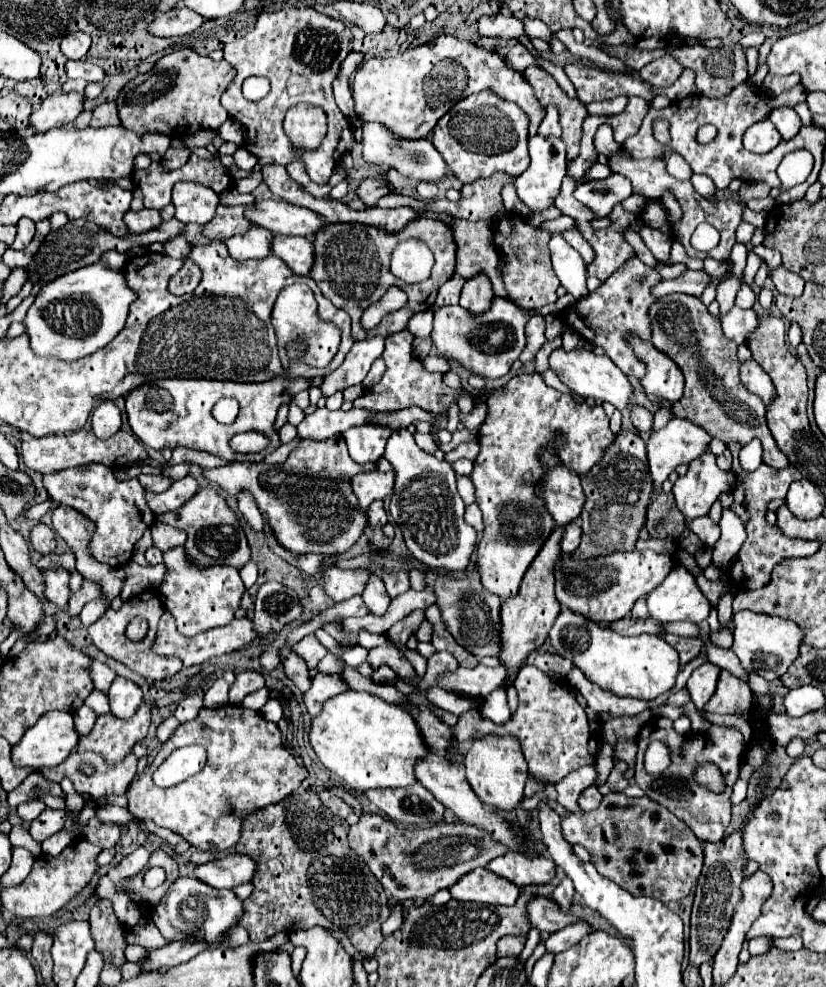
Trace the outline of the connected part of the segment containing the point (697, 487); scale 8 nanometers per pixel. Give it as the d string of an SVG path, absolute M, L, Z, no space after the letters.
M703 453L689 463L685 477L679 477L673 485L673 497L677 509L685 519L697 519L709 513L711 505L719 499L721 491L735 489L735 475L721 471L713 453Z

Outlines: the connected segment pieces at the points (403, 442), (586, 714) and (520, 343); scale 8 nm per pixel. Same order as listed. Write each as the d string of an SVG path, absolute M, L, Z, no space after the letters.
M397 429L387 441L385 459L395 469L395 489L391 495L391 517L401 527L409 553L427 567L443 567L447 571L465 569L469 565L477 533L463 521L465 503L455 487L455 471L447 461L437 461L413 443L407 429Z
M523 665L523 669L517 675L517 695L519 695L519 707L505 725L491 723L475 709L459 717L459 723L453 727L455 737L461 743L471 743L475 735L515 737L521 743L521 751L529 765L529 773L537 781L545 783L557 783L567 773L583 765L595 763L601 723L597 717L591 715L583 697L565 679L555 679L555 677L551 679L541 669L533 665Z
M495 297L491 309L479 317L471 317L459 305L435 307L431 339L443 357L459 361L463 367L475 371L477 375L491 379L503 377L525 349L525 323L533 313L535 311L521 309L511 301L499 297Z

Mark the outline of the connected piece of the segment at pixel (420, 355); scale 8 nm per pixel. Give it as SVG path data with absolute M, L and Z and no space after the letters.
M427 337L427 339L415 339L413 341L413 355L417 357L417 359L425 359L427 357L427 353L429 353L429 349L431 349L431 339Z

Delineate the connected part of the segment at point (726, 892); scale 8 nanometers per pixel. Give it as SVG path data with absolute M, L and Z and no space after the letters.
M735 831L733 835L721 839L719 843L703 843L705 845L705 865L701 871L701 877L697 881L695 891L695 903L691 911L691 953L689 963L699 967L701 963L713 959L717 949L721 947L721 941L725 939L725 933L731 925L731 915L735 909L735 903L741 899L741 869L747 863L743 855L743 839L741 831Z

